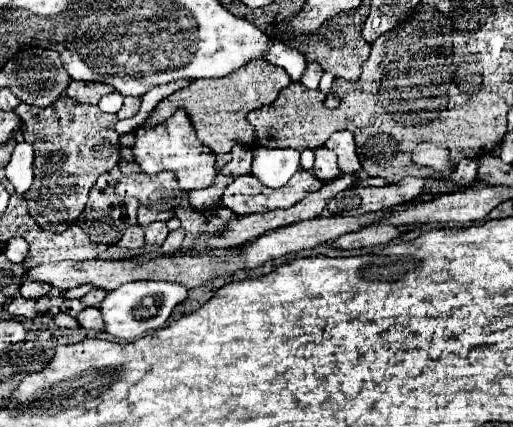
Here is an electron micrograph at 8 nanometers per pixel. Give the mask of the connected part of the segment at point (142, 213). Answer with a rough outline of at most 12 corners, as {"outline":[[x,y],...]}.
{"outline":[[139,206],[137,224],[143,228],[155,220],[169,220],[173,210],[149,210]]}

